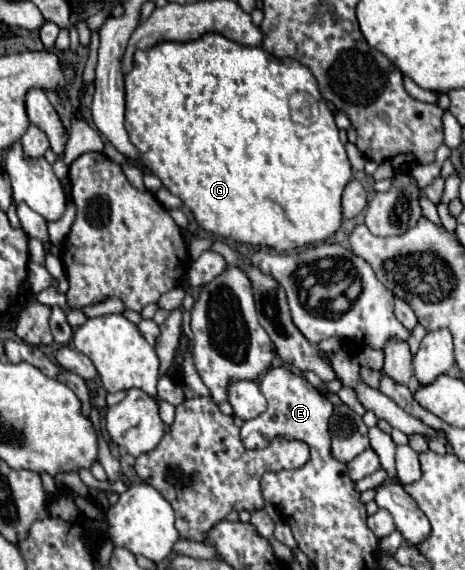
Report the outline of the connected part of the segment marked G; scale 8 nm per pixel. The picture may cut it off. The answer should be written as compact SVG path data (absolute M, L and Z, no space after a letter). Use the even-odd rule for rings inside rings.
M203 34L193 42L159 42L149 50L137 50L133 58L133 70L125 76L125 122L131 142L141 152L141 160L147 168L159 176L163 186L179 196L183 204L193 212L197 224L217 236L231 238L235 242L247 242L253 246L269 246L277 252L295 250L313 242L327 240L341 226L341 194L353 176L351 164L345 154L345 146L339 140L339 130L335 126L329 108L321 108L321 94L317 90L317 80L301 62L291 58L275 58L263 48L241 46L223 34Z

